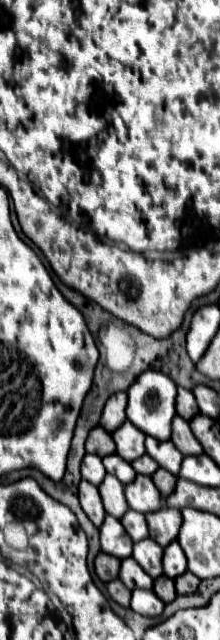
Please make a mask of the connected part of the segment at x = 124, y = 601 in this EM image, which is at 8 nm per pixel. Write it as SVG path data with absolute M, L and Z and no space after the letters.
M119 579L107 583L107 591L109 591L109 595L111 595L111 599L113 599L115 603L119 603L121 607L129 607L131 591L129 591L129 589L119 581Z

